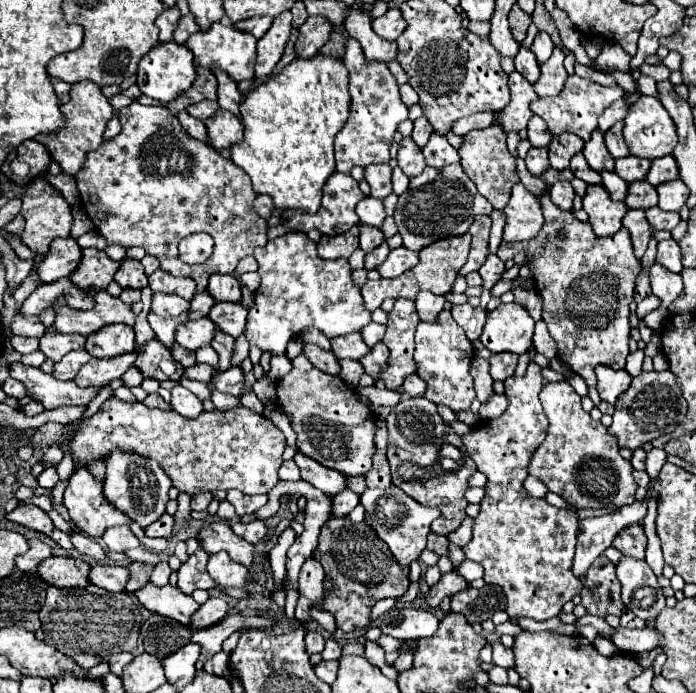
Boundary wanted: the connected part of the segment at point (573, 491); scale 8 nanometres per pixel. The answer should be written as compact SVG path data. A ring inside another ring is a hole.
M566 379L558 383L546 383L540 391L540 403L550 425L544 443L532 455L528 473L538 477L552 493L560 495L578 509L630 505L636 493L632 465L620 457L616 437L582 409L580 395L574 391L574 387Z

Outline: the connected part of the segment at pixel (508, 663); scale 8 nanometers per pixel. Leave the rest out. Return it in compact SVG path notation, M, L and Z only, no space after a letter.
M496 641L496 643L492 643L492 651L494 651L494 665L500 665L504 669L514 667L514 653L512 653L512 649L508 649L500 641Z

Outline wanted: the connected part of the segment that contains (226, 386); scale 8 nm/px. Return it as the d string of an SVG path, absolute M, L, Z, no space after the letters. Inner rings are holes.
M230 367L228 371L214 371L210 379L210 387L236 397L240 397L242 385L244 385L244 373L240 367Z

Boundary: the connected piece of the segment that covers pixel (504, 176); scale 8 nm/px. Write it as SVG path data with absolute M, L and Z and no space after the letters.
M492 125L488 129L476 129L462 137L462 147L458 149L462 157L462 169L470 177L470 181L476 185L478 193L484 195L494 209L504 209L510 199L510 189L514 183L518 183L516 175L516 161L506 149L506 135L498 125Z

